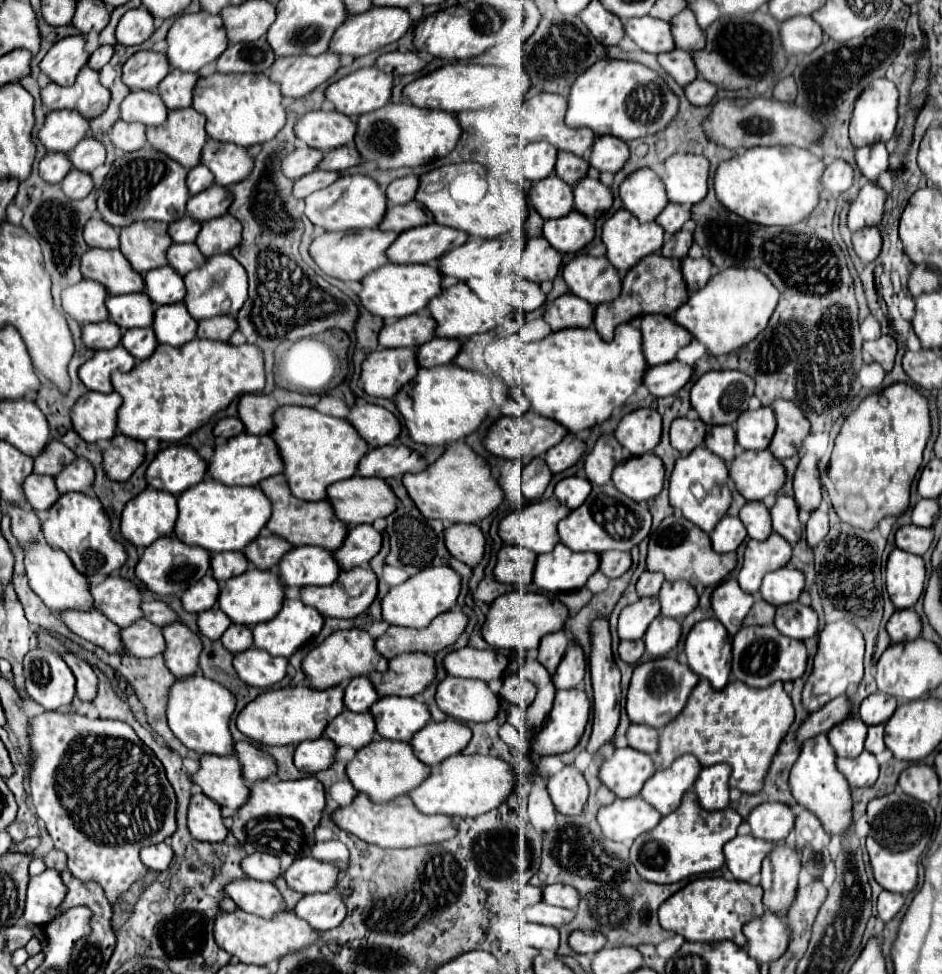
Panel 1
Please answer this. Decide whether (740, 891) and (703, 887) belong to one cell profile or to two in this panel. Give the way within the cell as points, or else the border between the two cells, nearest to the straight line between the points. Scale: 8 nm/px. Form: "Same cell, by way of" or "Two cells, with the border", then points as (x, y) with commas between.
Same cell, by way of (726, 885), (704, 886)

